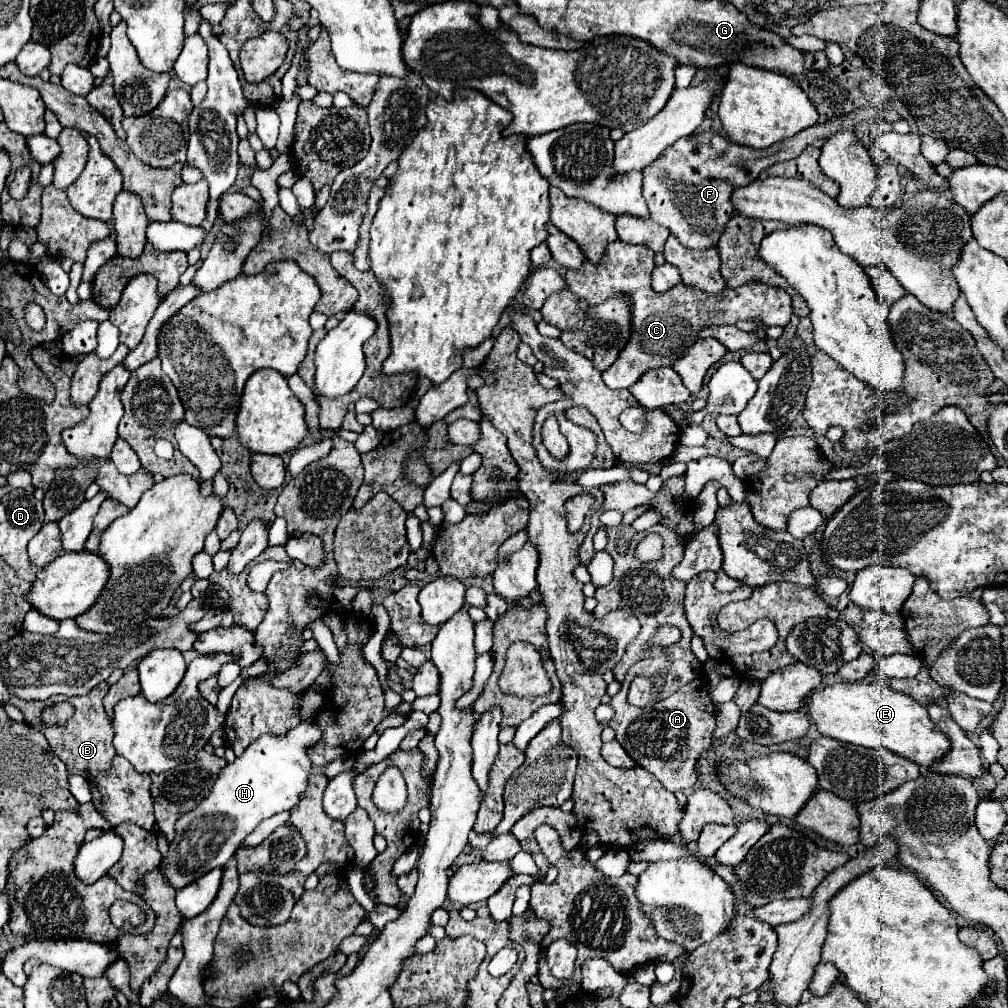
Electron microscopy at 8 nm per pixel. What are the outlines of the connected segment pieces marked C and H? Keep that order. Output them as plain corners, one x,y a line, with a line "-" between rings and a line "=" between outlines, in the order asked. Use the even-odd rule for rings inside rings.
614,241
608,243
604,255
596,265
584,259
580,269
568,269
564,277
570,291
586,299
590,305
600,305
608,297
620,293
632,299
632,337
616,363
602,373
604,383
612,389
628,389
648,369
674,365
674,361
680,359
680,355
684,355
688,347
698,341
698,333
704,327
736,325
738,321
750,321
752,317
760,317
762,325
786,327
792,317
790,295
774,285
764,285
758,281
740,285
736,289
726,287
718,295
706,295
702,289
692,289
682,283
664,293
656,293
650,287
652,265
654,251
650,247
=
300,723
288,731
286,737
262,735
244,755
228,763
212,787
212,793
192,811
186,811
176,821
176,835
168,849
166,861
160,865
162,875
174,889
182,889
214,867
224,867
234,855
240,841
256,829
262,819
292,809
304,787
312,763
308,761
308,747
320,739
320,729
314,723

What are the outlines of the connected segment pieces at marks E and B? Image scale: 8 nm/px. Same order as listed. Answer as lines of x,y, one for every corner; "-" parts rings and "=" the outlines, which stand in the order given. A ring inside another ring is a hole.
840,683
814,691
808,703
812,721
826,737
862,747
888,749
922,767
938,763
950,751
948,737
930,721
928,711
918,701
912,701
910,695
900,693
890,685
=
100,683
90,693
82,695
82,697
72,697
70,701
64,699
64,697
50,697
48,701
42,701
42,703
40,701
32,701
32,703
26,701
28,703
26,711
20,709
26,715
26,719
30,721
30,725
36,727
48,739
48,743
50,743
52,751
56,753
56,757
60,757
66,763
68,773
78,773
78,775
82,775
86,779
92,779
96,773
108,771
108,765
112,763
112,757
116,755
114,745
112,745
114,729
112,729
112,723
106,717
104,707
102,707
102,699
104,699
106,691
108,691
108,685
-
62,701
68,701
74,707
74,715
62,725
46,727
42,723
42,711
46,707
54,707
56,703
62,703

